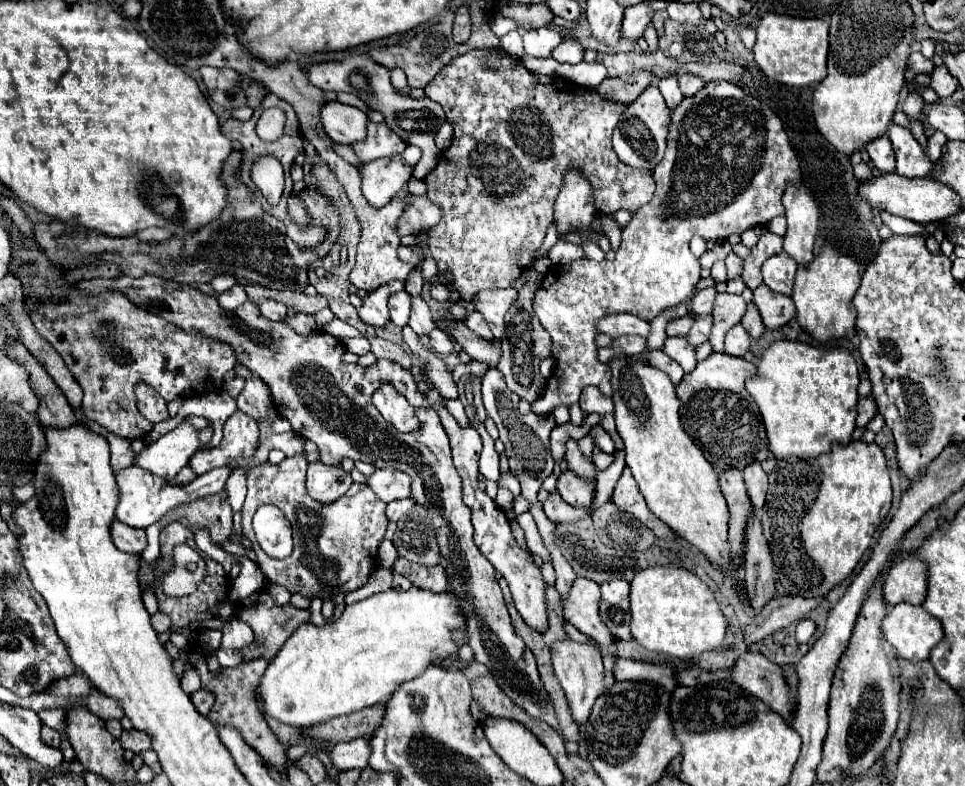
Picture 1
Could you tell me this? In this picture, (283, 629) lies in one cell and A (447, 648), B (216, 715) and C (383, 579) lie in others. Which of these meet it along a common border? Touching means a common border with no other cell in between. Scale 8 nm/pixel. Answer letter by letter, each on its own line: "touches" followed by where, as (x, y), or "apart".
A: touches (287, 639)
B: touches (256, 658)
C: apart

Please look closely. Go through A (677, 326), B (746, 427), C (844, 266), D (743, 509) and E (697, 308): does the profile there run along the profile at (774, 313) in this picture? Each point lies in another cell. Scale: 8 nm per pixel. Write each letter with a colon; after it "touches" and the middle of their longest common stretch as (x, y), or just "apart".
A: apart
B: apart
C: touches (794, 305)
D: apart
E: apart

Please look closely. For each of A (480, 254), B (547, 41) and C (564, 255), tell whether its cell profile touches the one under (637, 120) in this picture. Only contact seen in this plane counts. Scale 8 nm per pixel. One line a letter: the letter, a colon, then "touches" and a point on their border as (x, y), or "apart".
A: touches (615, 151)
B: apart
C: apart

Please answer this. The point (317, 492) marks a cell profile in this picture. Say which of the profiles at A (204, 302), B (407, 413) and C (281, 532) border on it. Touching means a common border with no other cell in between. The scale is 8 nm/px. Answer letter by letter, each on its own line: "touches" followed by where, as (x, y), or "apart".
A: touches (328, 464)
B: apart
C: apart

